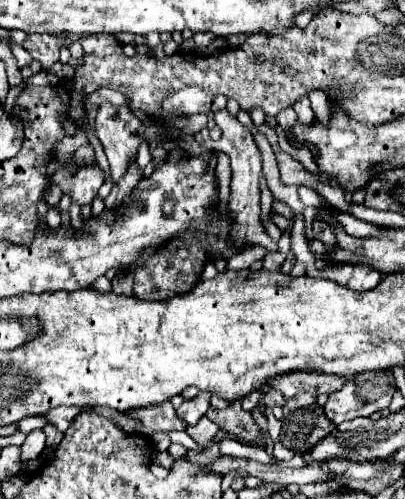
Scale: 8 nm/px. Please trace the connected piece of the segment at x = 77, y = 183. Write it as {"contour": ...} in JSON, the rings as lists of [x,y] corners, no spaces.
{"contour":[[[94,165],[94,167],[82,167],[76,175],[66,180],[60,176],[60,170],[58,170],[52,176],[52,181],[62,189],[62,193],[68,193],[74,203],[84,207],[84,205],[92,205],[100,185],[104,183],[104,177],[102,177],[102,171]]]}

